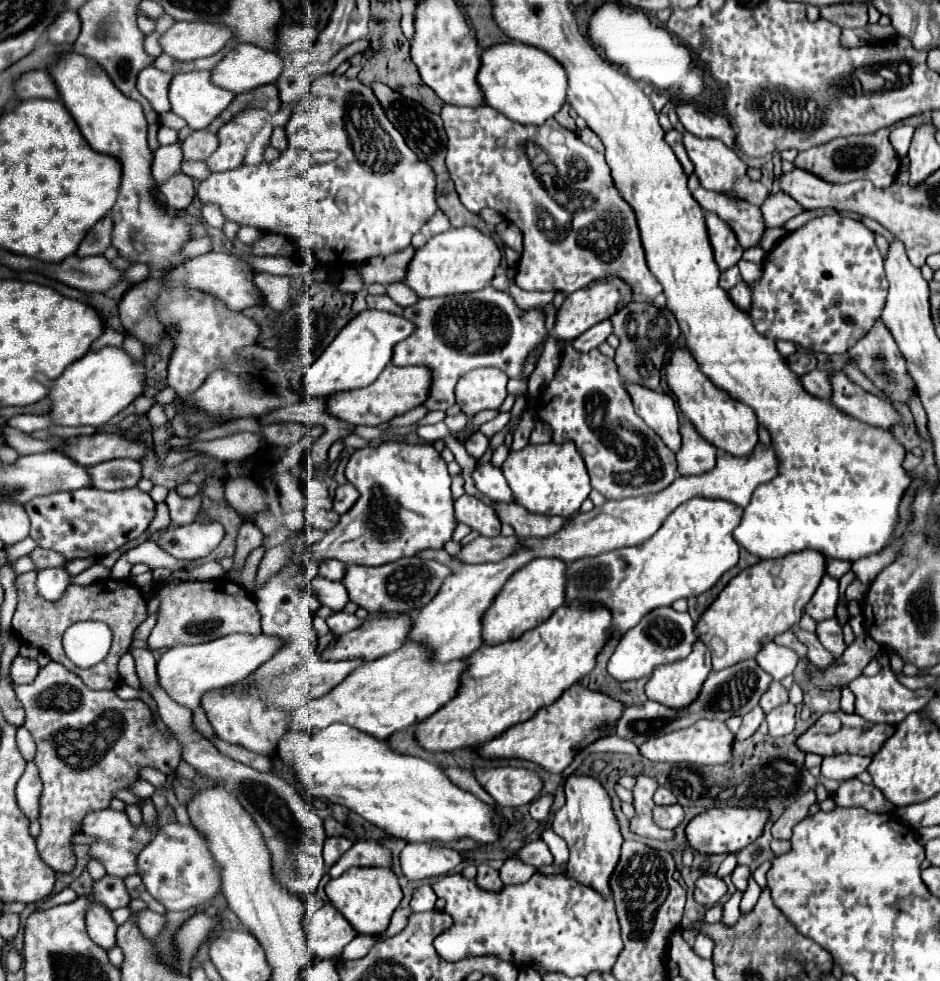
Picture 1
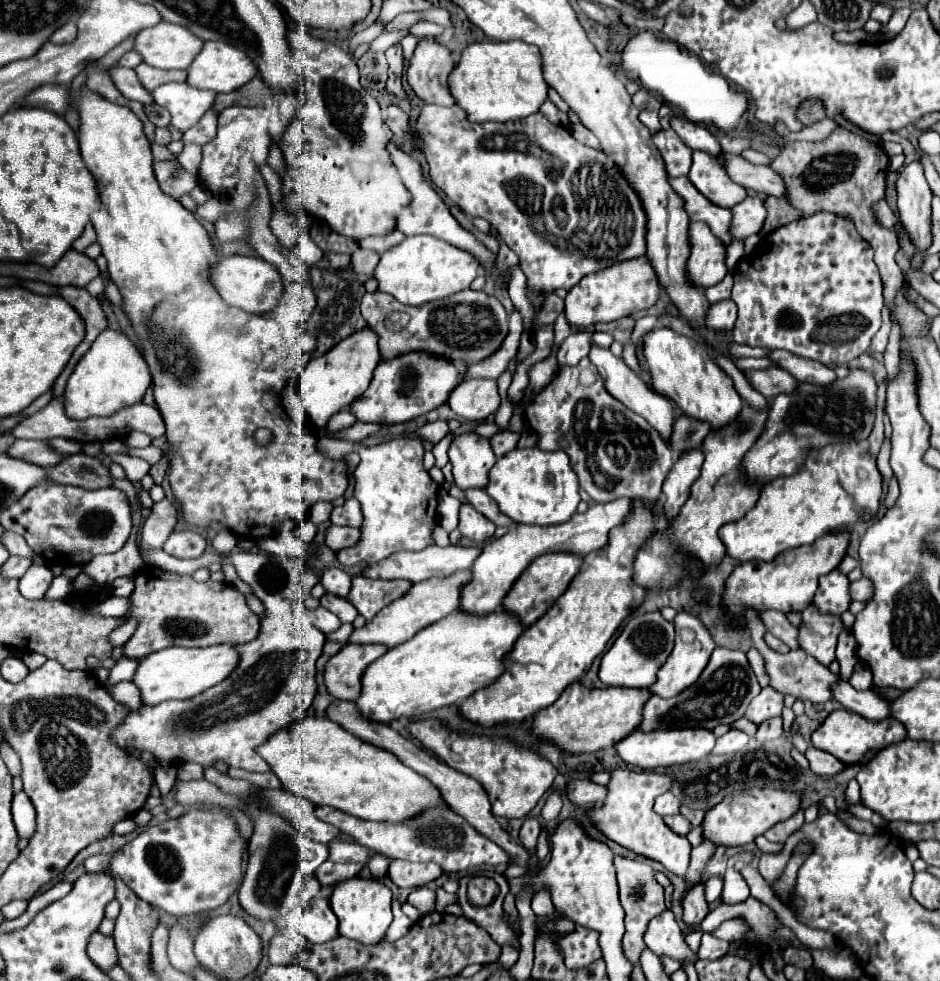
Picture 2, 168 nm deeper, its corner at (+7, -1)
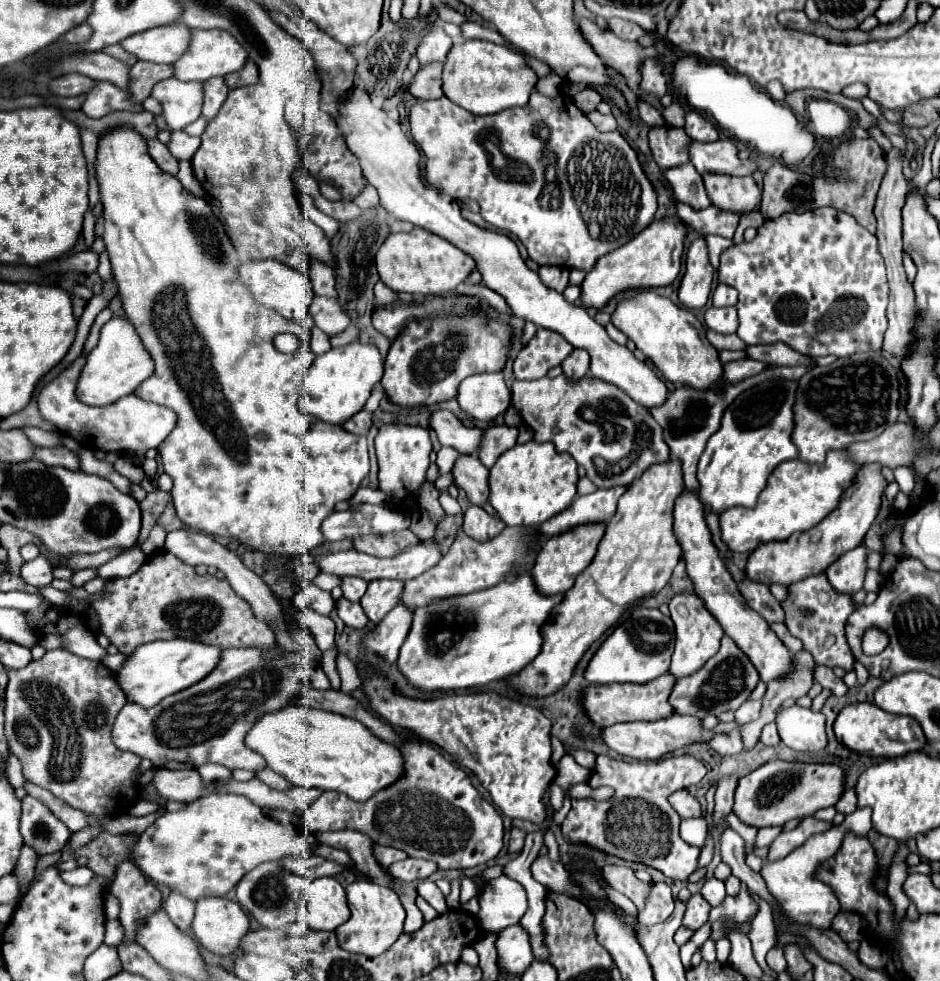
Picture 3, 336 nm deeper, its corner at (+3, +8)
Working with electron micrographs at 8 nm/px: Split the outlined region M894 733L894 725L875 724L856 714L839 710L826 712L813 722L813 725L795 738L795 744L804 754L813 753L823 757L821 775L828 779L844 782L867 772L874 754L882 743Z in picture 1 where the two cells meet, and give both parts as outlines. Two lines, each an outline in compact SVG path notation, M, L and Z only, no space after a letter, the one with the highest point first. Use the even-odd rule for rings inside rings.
M839 710L826 712L817 718L807 731L795 738L795 744L804 754L813 753L823 758L841 754L873 757L892 733L894 733L894 725L870 723L859 715Z
M856 754L826 756L821 764L821 775L844 782L867 772L870 762L872 762L871 757Z

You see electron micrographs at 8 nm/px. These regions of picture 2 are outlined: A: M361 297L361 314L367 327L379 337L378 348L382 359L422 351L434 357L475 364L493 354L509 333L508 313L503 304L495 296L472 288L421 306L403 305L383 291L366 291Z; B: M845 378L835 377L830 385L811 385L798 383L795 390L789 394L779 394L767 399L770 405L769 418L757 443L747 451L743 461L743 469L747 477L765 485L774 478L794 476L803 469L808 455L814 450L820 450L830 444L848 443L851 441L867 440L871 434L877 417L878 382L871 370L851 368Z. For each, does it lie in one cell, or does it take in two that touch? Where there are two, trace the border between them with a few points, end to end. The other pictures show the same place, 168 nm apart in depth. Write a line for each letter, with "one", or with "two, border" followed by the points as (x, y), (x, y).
A: one
B: one

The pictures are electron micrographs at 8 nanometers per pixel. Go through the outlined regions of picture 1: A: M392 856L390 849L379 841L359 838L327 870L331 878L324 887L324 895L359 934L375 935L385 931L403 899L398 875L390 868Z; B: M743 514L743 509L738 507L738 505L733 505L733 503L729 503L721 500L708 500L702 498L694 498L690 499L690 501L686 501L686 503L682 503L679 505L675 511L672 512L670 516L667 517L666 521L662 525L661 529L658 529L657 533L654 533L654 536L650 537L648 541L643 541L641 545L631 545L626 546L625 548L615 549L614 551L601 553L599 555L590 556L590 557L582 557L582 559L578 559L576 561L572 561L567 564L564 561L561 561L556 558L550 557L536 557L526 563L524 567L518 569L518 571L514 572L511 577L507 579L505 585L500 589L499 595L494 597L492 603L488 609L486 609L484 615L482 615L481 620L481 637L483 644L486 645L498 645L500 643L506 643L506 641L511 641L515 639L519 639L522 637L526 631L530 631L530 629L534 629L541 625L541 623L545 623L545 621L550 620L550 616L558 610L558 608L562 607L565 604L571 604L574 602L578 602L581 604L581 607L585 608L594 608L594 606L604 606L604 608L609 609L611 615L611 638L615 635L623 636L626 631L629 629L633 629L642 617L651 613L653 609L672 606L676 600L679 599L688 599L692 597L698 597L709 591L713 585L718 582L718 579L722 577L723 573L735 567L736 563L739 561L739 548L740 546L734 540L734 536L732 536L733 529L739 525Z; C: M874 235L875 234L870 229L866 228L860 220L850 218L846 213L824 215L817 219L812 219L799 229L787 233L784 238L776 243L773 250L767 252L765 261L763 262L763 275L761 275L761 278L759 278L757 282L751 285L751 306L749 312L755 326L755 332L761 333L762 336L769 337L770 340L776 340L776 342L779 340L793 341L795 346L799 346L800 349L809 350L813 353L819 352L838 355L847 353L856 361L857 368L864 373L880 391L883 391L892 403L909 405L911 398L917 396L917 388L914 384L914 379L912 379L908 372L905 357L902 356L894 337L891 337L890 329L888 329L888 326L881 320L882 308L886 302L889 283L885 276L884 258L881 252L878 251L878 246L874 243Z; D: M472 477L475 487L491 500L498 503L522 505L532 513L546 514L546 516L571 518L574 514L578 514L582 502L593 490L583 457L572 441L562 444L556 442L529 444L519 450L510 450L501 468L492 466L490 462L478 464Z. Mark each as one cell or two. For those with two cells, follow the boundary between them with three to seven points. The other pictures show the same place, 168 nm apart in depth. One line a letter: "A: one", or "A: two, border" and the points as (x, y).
A: two, border (389, 868), (386, 866), (351, 866), (339, 876), (331, 878)
B: two, border (567, 564), (565, 566), (563, 586), (565, 603)
C: two, border (880, 318), (877, 318), (865, 335), (846, 352)
D: two, border (501, 468), (503, 477), (516, 503)

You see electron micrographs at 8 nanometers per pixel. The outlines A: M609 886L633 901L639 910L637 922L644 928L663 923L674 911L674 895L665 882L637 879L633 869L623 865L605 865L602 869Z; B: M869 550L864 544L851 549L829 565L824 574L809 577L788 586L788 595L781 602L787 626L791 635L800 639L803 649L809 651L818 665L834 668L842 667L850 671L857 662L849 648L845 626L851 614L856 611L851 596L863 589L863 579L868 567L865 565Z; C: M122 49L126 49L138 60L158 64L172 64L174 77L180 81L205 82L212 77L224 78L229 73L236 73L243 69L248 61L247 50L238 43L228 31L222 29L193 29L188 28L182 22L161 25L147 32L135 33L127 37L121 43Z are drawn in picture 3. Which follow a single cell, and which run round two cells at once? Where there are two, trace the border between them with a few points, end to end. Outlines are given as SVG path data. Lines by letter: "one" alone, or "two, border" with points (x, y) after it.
A: two, border (654, 882), (648, 892), (644, 907), (640, 912)
B: two, border (823, 574), (837, 592), (850, 596)
C: two, border (191, 30), (188, 47), (173, 64)

